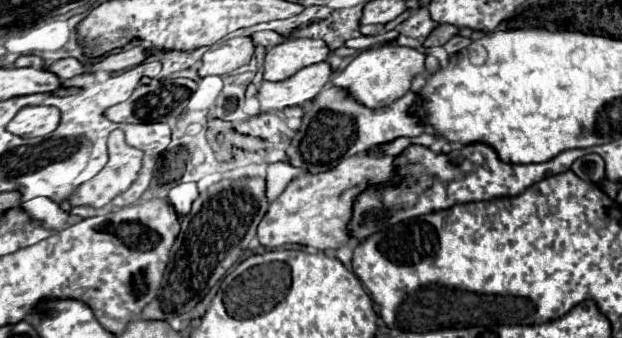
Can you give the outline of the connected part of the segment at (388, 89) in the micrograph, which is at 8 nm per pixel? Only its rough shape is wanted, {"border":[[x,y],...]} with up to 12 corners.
{"border":[[393,44],[363,50],[333,76],[367,108],[383,108],[425,70],[425,54]]}

